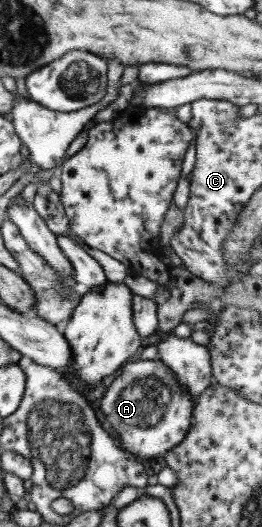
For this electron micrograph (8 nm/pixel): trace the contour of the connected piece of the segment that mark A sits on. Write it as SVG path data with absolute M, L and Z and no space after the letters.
M156 358L125 363L120 368L118 377L110 382L100 400L100 411L106 416L106 422L114 429L114 434L119 439L116 440L118 447L134 454L140 461L143 459L149 461L150 458L164 455L167 450L177 446L185 438L191 426L191 410L189 393L181 388L173 372Z

